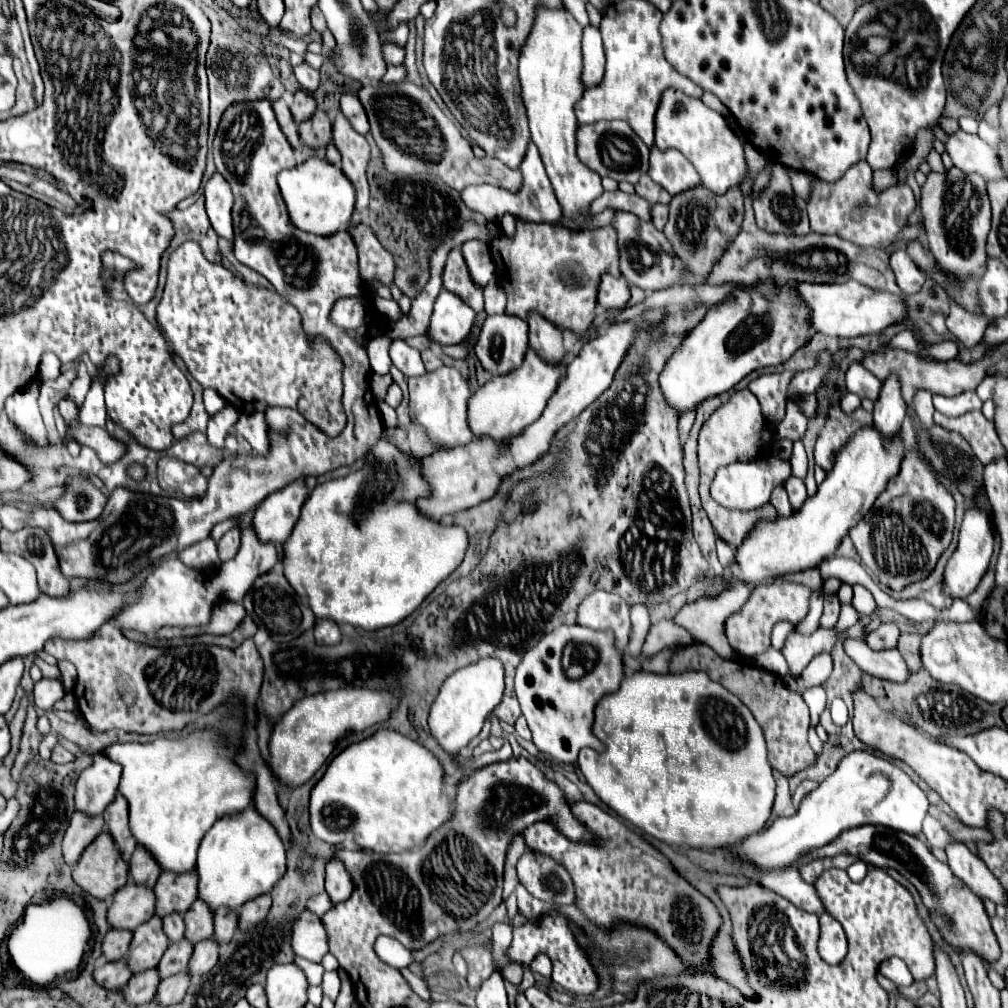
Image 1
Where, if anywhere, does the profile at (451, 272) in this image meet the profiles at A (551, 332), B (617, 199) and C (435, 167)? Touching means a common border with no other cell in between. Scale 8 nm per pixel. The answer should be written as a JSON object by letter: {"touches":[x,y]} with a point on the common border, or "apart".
{"A":"apart","B":"apart","C":"apart"}

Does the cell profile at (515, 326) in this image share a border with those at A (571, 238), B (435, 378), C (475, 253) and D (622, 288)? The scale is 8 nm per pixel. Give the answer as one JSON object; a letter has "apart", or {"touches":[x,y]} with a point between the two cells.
{"A":{"touches":[515,315]},"B":"apart","C":"apart","D":"apart"}

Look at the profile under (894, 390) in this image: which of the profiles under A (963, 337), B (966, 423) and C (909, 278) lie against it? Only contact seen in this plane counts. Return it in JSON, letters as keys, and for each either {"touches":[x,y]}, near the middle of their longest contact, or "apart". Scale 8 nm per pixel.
{"A":"apart","B":"apart","C":"apart"}

